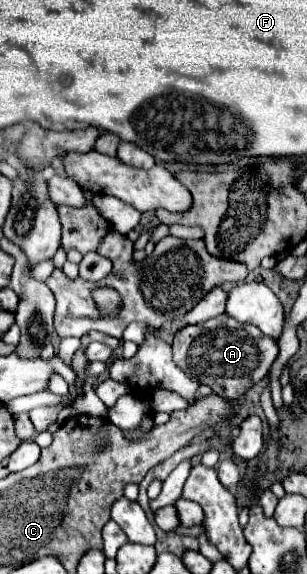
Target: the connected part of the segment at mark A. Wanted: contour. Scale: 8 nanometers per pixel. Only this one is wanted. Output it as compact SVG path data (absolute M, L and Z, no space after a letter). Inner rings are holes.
M221 314L207 322L185 326L173 340L173 362L193 380L207 384L213 392L227 400L241 398L253 384L263 380L279 354L273 338L261 334L251 324L241 324L235 318Z

